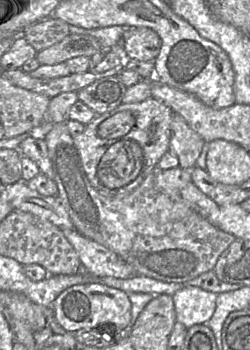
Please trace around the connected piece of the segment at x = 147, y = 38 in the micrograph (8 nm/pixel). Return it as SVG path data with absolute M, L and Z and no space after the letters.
M147 27L127 28L121 42L124 58L154 61L161 50L161 38Z

